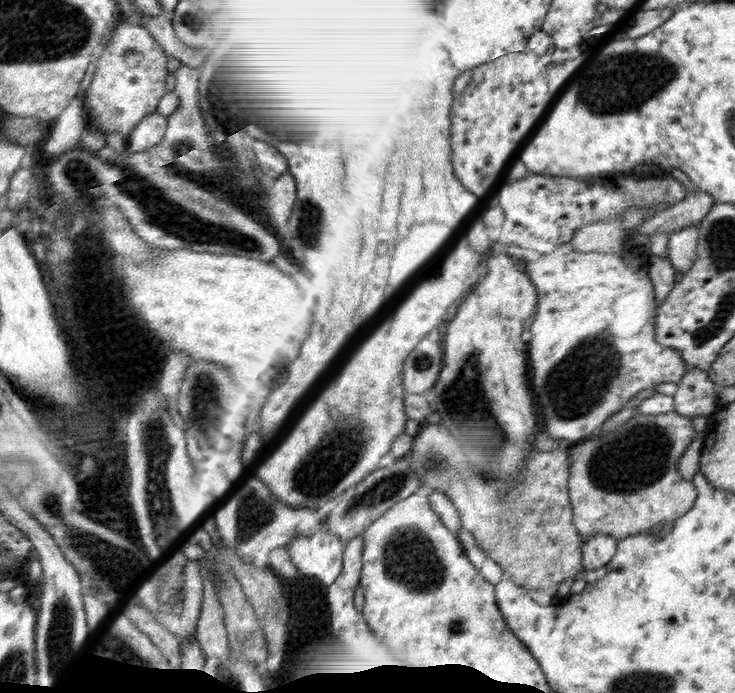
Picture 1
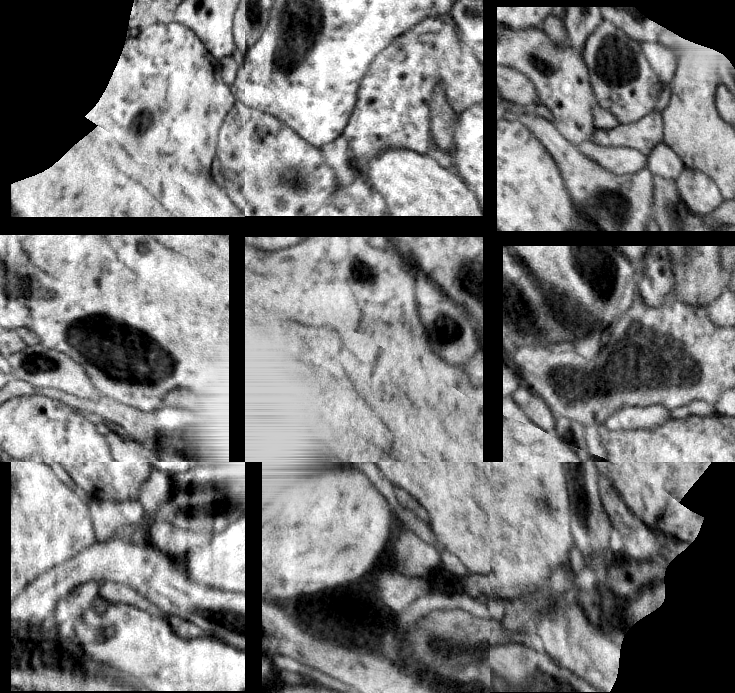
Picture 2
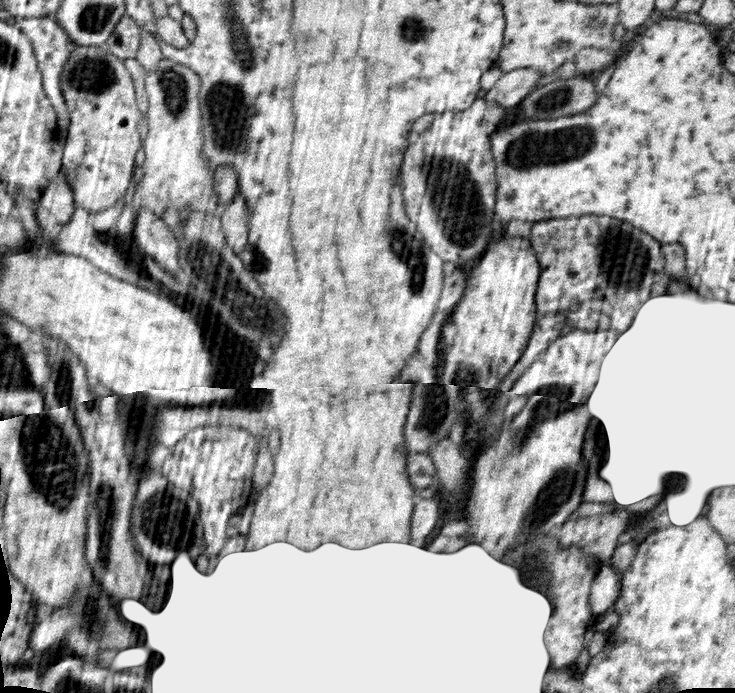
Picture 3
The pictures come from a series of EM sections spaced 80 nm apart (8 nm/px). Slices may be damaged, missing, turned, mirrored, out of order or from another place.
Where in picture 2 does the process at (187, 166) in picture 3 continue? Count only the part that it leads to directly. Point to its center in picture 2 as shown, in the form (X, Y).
(41, 365)

